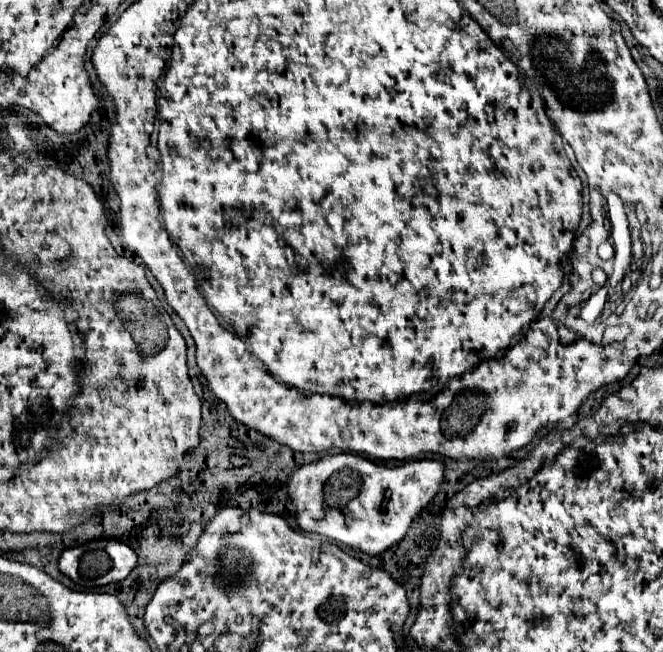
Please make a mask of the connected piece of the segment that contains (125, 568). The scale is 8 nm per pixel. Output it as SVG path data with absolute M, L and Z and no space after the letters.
M105 537L95 539L93 543L87 543L87 545L69 547L59 557L61 573L71 577L81 587L101 587L101 585L123 581L135 565L137 565L137 555L125 543L117 539L105 539Z

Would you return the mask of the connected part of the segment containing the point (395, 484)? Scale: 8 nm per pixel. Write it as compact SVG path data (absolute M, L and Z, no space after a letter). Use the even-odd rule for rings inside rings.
M337 453L337 455L325 455L323 459L319 459L315 463L297 467L289 475L283 489L287 491L287 499L295 509L295 521L301 531L323 535L323 537L343 543L351 549L363 551L367 555L381 555L405 537L413 517L423 507L427 507L429 501L435 497L435 493L439 491L439 485L443 481L443 469L445 469L443 463L429 461L429 459L409 461L399 467L381 467L359 455ZM385 489L391 489L389 501L385 501L385 497L383 497Z

